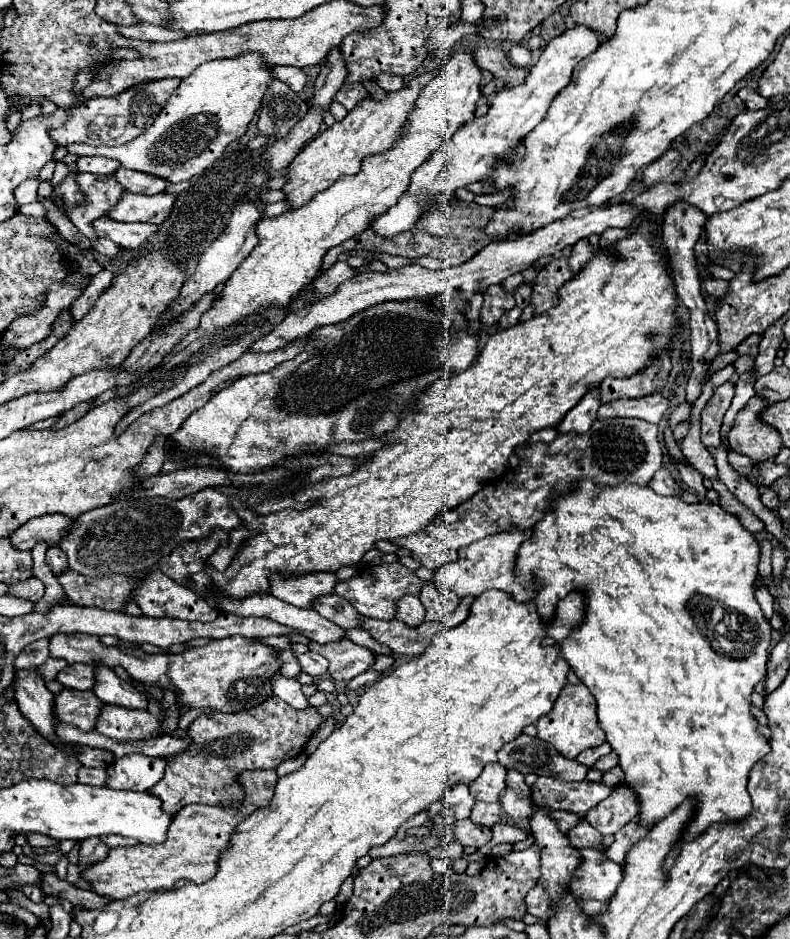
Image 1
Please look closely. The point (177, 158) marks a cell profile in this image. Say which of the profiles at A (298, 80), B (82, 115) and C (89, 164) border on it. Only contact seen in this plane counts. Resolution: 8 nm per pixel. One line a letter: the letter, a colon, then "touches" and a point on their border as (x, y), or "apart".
A: touches (271, 72)
B: touches (135, 136)
C: touches (101, 156)

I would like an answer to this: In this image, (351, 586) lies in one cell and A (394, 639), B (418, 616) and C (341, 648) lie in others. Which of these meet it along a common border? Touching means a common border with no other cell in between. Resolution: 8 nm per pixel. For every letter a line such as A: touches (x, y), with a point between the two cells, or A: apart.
A: touches (377, 618)
B: touches (402, 596)
C: apart

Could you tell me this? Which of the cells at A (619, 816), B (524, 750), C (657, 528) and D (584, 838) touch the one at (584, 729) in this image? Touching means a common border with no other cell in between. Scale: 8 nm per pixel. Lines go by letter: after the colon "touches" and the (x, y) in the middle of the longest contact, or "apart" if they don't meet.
A: apart
B: touches (554, 748)
C: touches (595, 710)
D: apart

